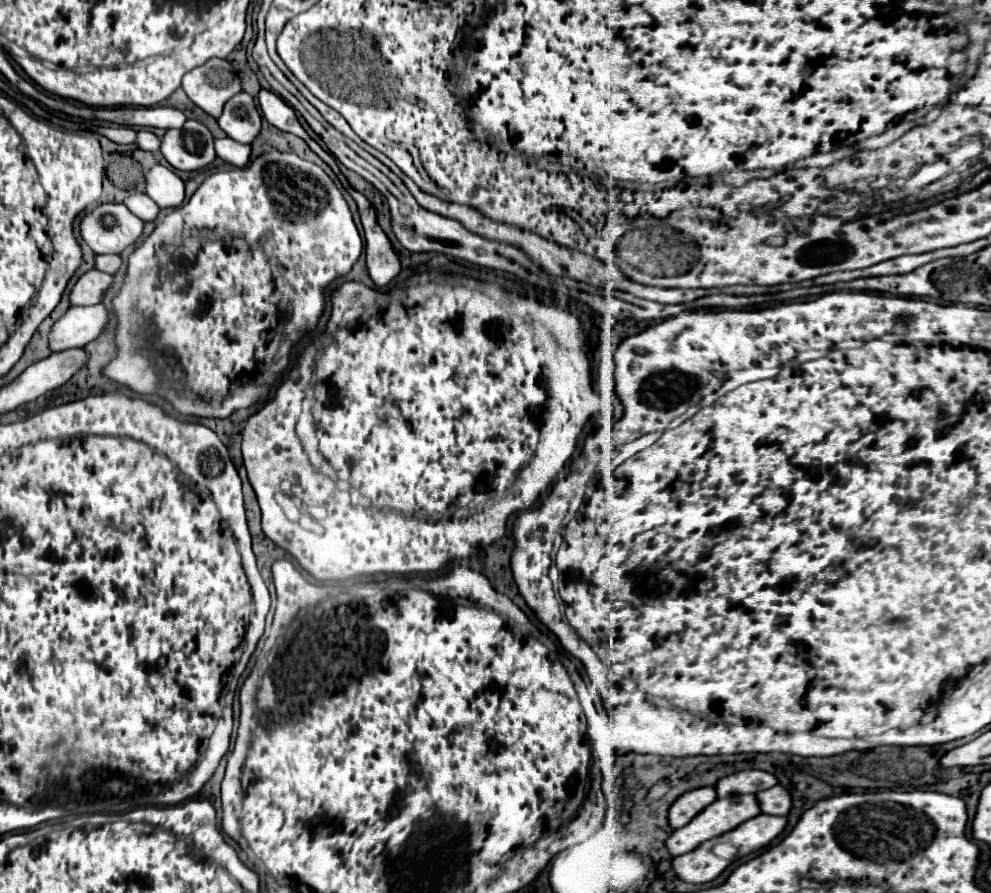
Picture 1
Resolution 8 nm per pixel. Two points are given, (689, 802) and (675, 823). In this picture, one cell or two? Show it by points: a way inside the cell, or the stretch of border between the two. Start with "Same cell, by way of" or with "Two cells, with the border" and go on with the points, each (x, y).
Same cell, by way of (674, 815)

